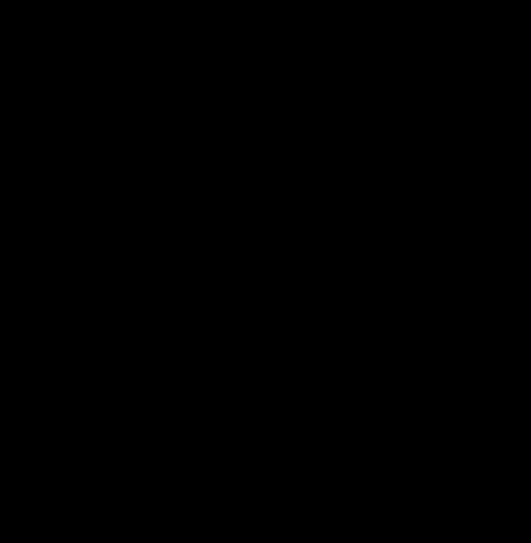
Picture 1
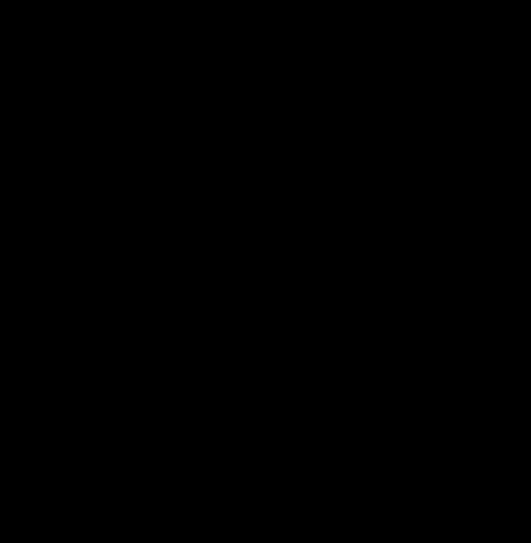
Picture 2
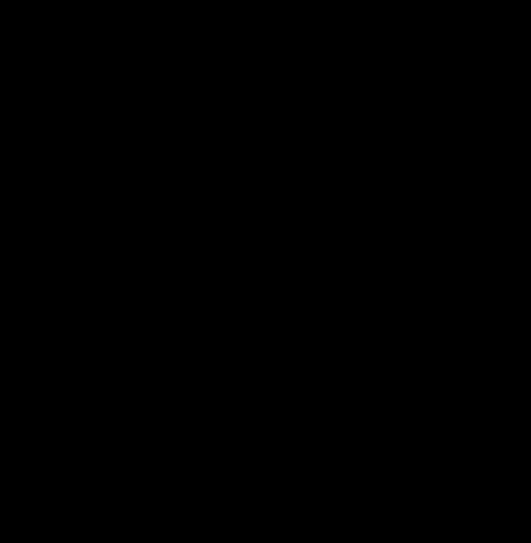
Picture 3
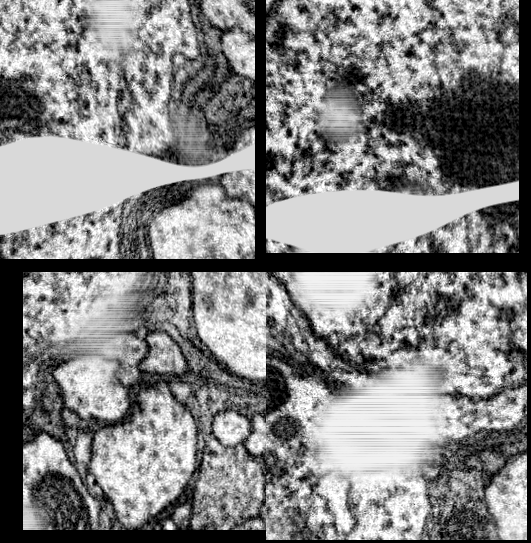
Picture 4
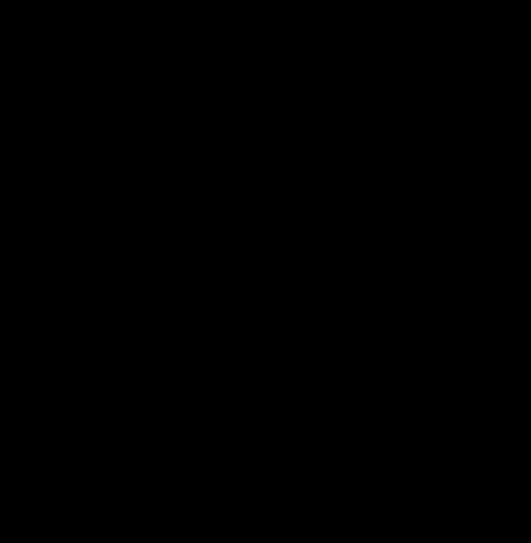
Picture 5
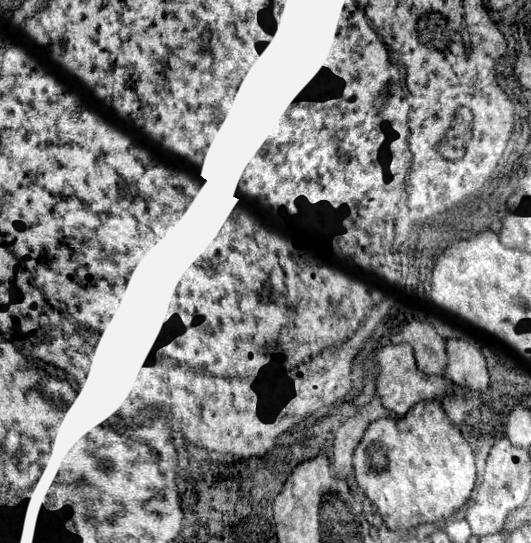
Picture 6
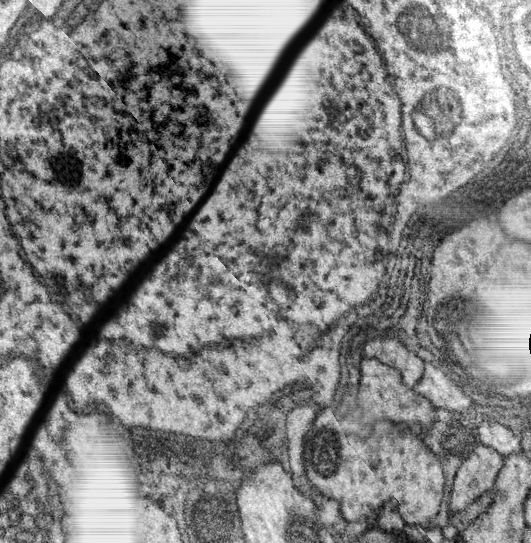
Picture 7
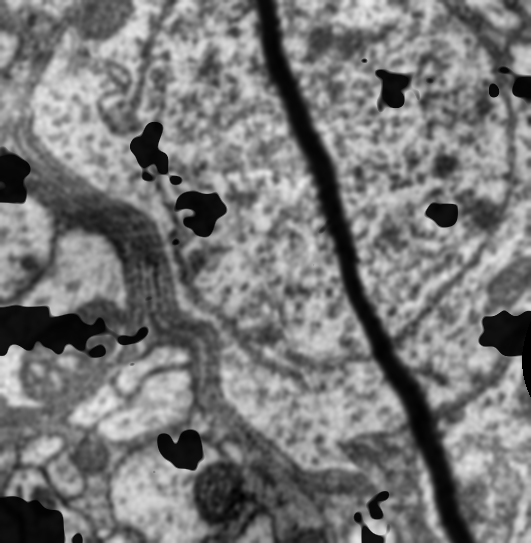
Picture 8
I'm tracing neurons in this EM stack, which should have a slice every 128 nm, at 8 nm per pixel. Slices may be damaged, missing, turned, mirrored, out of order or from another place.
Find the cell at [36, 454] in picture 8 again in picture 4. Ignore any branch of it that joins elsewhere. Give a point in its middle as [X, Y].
[230, 427]

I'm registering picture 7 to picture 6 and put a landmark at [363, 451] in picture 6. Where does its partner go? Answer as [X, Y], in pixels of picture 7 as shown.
[313, 438]

